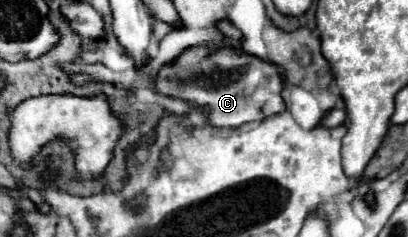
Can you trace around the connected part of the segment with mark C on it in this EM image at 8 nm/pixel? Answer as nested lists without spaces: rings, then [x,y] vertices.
[[[188,48],[186,52],[182,52],[178,56],[178,60],[164,64],[154,80],[154,92],[158,92],[160,96],[170,96],[174,100],[182,100],[188,102],[196,108],[200,108],[208,120],[210,126],[214,128],[224,128],[224,130],[234,130],[240,128],[242,124],[246,124],[248,120],[264,120],[272,114],[280,114],[286,110],[286,102],[282,98],[282,90],[284,90],[284,80],[282,80],[282,72],[278,72],[278,68],[274,68],[274,62],[262,60],[258,56],[246,54],[242,50],[236,48]]]

